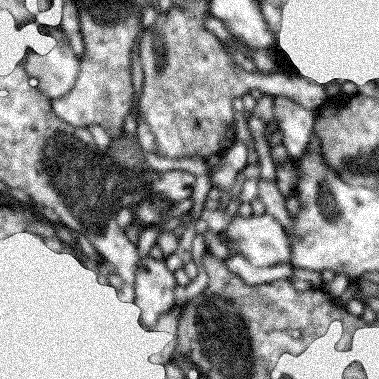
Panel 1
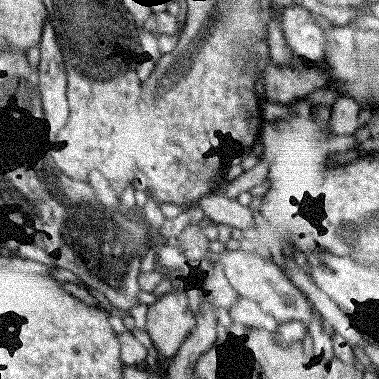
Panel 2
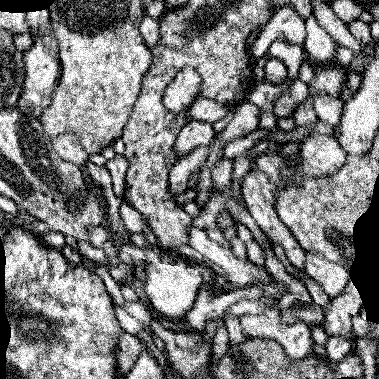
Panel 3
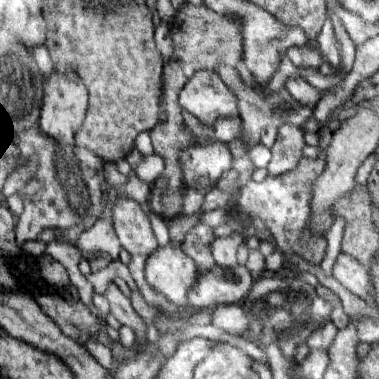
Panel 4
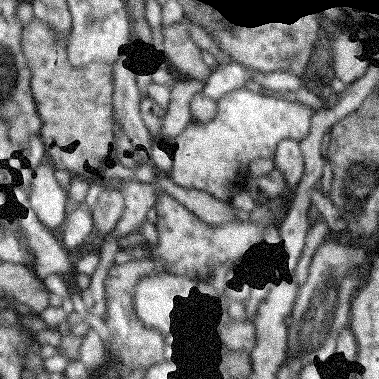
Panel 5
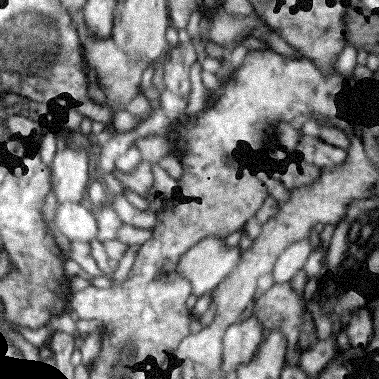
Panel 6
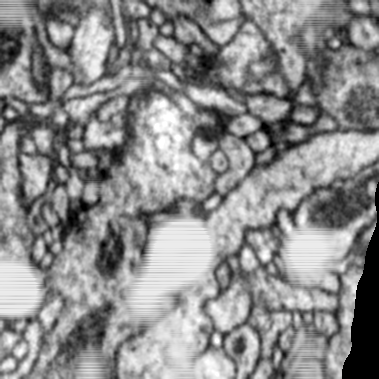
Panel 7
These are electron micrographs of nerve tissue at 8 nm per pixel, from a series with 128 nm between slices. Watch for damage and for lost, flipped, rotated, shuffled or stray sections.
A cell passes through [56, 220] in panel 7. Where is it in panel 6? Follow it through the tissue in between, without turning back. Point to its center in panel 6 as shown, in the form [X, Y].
[74, 222]

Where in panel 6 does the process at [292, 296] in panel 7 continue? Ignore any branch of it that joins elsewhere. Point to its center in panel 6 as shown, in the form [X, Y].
[278, 309]

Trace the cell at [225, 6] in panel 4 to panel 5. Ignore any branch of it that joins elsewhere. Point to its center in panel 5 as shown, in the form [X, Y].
[214, 157]

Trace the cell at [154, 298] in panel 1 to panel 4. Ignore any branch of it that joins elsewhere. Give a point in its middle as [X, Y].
[173, 274]

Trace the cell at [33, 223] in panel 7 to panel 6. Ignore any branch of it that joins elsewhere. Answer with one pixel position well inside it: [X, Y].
[81, 254]

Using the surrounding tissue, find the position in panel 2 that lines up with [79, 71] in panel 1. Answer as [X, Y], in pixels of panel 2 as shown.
[74, 129]

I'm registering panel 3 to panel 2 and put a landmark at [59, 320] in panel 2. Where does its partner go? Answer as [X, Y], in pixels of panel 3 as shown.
[64, 293]

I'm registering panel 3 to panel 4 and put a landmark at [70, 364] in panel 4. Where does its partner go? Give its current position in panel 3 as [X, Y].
[88, 374]

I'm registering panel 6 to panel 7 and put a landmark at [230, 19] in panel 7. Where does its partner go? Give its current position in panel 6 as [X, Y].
[258, 32]

